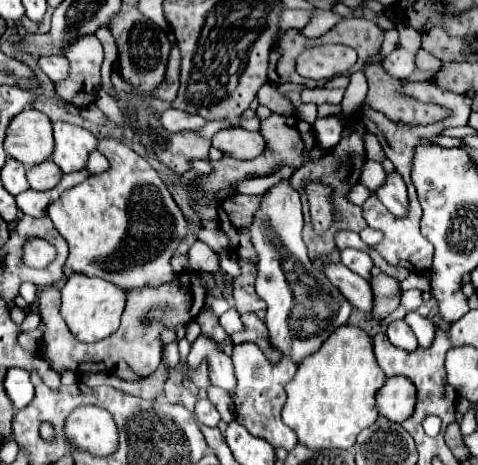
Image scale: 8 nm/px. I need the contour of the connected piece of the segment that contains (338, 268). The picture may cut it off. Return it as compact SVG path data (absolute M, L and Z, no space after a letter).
M323 263L321 269L329 277L329 281L337 285L339 291L353 303L355 309L363 313L371 311L373 293L371 293L371 285L367 279L359 277L357 273L347 269L343 263Z

